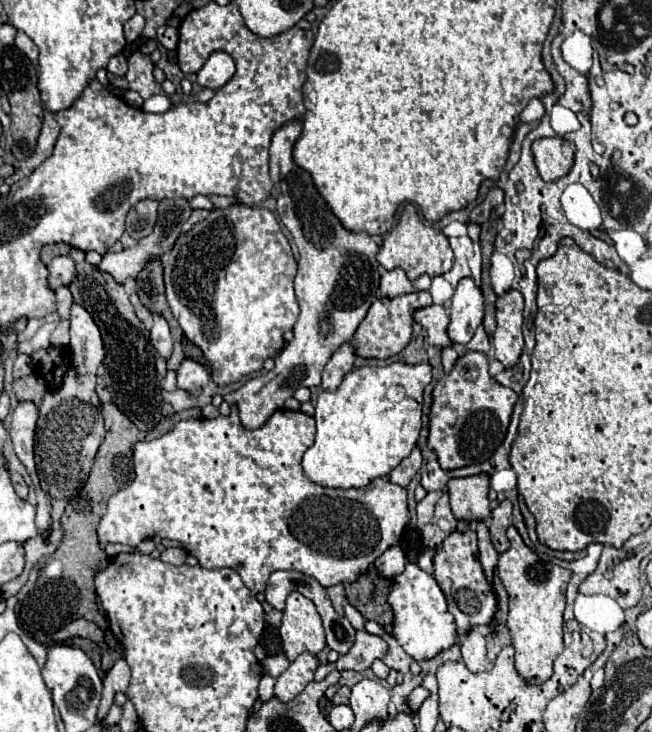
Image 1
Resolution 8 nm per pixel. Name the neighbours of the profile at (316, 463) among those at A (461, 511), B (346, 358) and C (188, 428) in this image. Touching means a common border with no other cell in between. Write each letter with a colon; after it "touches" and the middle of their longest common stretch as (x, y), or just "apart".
A: apart
B: touches (339, 383)
C: touches (322, 484)

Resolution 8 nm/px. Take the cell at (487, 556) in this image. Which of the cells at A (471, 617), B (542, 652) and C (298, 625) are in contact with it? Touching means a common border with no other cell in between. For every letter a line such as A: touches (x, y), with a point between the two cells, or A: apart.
A: touches (479, 557)
B: touches (497, 561)
C: apart

